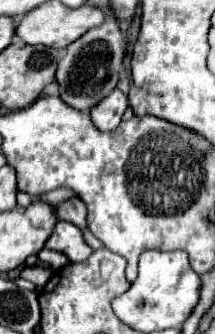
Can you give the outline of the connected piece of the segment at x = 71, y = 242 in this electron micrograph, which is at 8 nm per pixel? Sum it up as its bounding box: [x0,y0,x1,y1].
[46,221,92,263]

